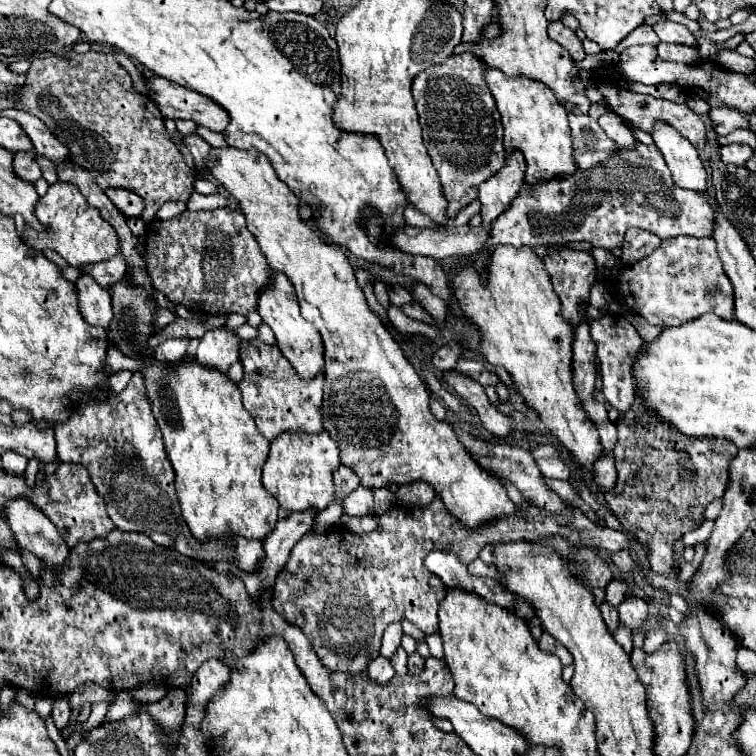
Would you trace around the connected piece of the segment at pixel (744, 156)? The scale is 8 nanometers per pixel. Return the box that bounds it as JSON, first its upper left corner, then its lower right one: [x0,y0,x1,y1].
[720,145,754,165]

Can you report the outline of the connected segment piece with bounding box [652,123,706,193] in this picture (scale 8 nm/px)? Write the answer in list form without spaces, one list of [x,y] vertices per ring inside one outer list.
[[[658,123],[652,137],[668,169],[672,171],[674,183],[682,189],[704,193],[706,169],[698,157],[698,151],[692,147],[692,143],[688,143],[688,139],[684,139],[678,131],[674,131],[666,123]]]

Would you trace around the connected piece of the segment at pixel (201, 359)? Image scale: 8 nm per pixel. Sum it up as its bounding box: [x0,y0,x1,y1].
[194,327,242,373]

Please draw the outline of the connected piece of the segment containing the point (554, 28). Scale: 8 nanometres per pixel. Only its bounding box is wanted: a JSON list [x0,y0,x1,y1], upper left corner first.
[548,21,586,61]

